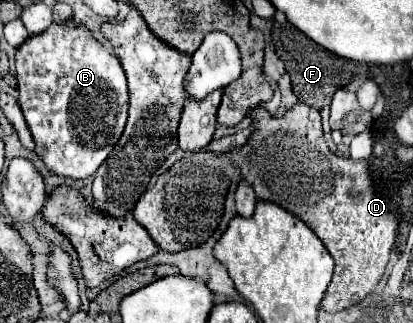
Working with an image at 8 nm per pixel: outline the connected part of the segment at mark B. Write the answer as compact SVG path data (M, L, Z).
M50 25L48 31L26 39L16 49L16 79L20 107L36 145L34 153L44 161L46 169L70 179L94 175L118 143L128 117L126 75L116 55L110 55L84 27Z

